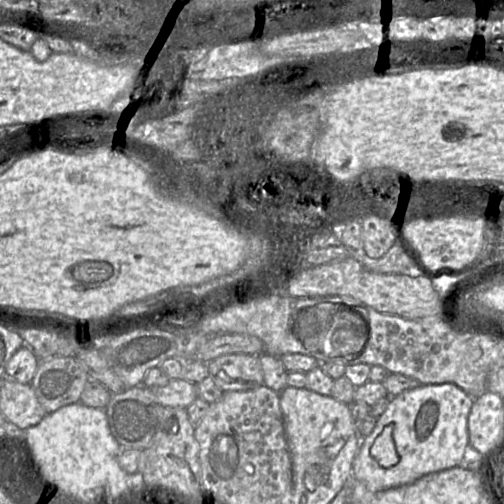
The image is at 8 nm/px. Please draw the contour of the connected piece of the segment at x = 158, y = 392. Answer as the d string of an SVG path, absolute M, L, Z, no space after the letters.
M170 379L163 387L149 387L152 401L166 407L187 408L197 399L197 384L184 379Z

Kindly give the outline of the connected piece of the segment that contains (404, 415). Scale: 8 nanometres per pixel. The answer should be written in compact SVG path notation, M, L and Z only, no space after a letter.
M455 384L421 385L391 397L372 432L362 439L352 463L354 482L378 492L406 486L431 473L459 466L468 446L468 415L474 399Z

